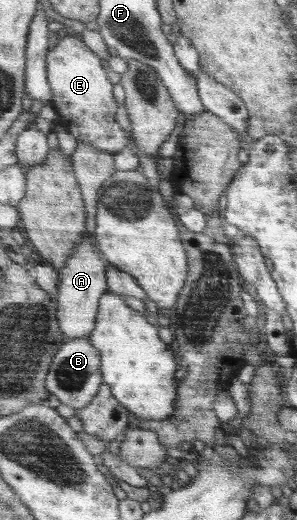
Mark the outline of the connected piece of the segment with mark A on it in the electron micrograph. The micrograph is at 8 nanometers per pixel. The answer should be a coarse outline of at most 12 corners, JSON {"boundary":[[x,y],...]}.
{"boundary":[[86,230],[59,269],[65,338],[87,338],[106,290],[97,242]]}

